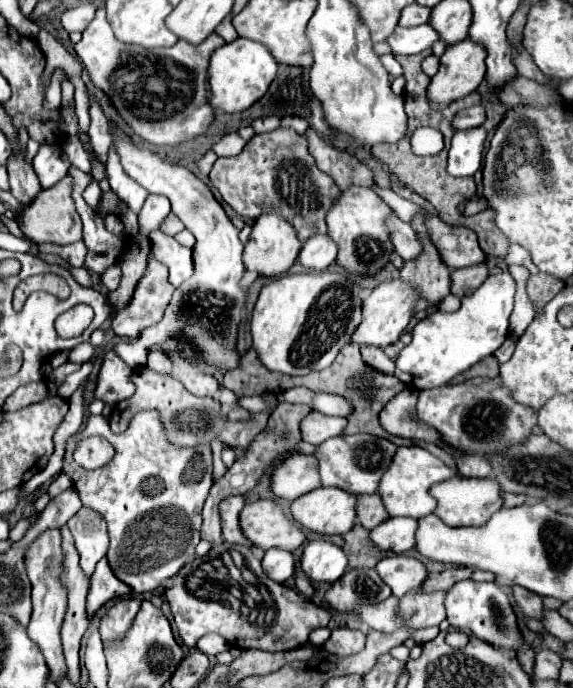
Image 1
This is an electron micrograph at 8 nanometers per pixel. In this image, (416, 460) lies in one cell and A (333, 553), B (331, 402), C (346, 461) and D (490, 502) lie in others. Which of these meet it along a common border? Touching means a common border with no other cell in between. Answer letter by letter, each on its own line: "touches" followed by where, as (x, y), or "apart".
A: apart
B: apart
C: touches (386, 469)
D: touches (432, 495)

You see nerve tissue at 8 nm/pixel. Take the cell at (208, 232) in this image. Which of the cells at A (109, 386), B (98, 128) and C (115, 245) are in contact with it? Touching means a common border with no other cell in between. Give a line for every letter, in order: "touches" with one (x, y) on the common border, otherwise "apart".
A: touches (121, 358)
B: touches (110, 136)
C: apart

